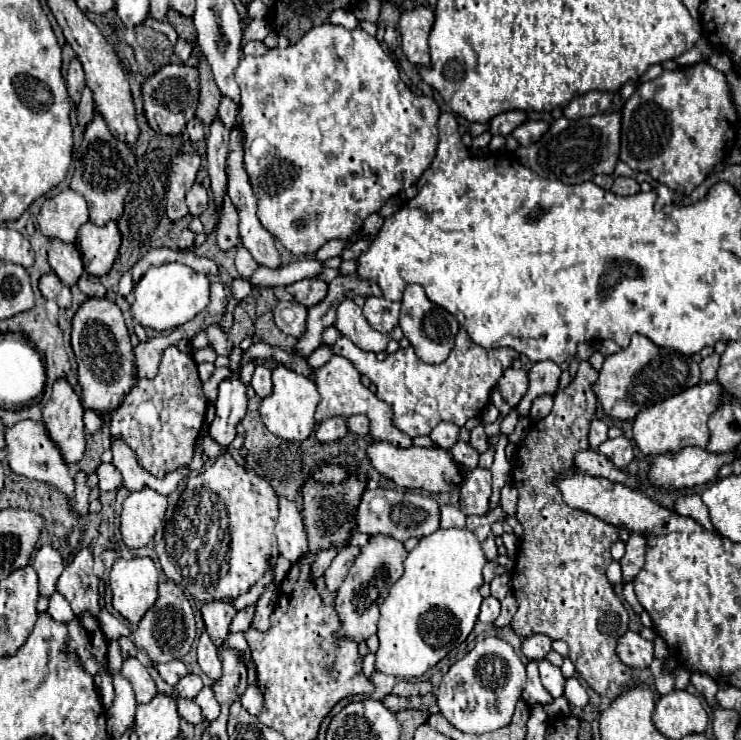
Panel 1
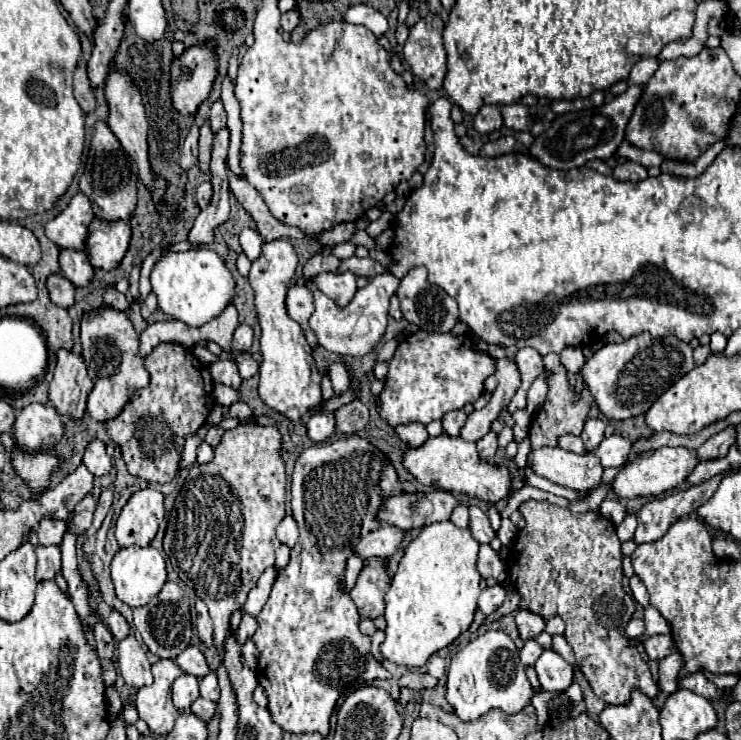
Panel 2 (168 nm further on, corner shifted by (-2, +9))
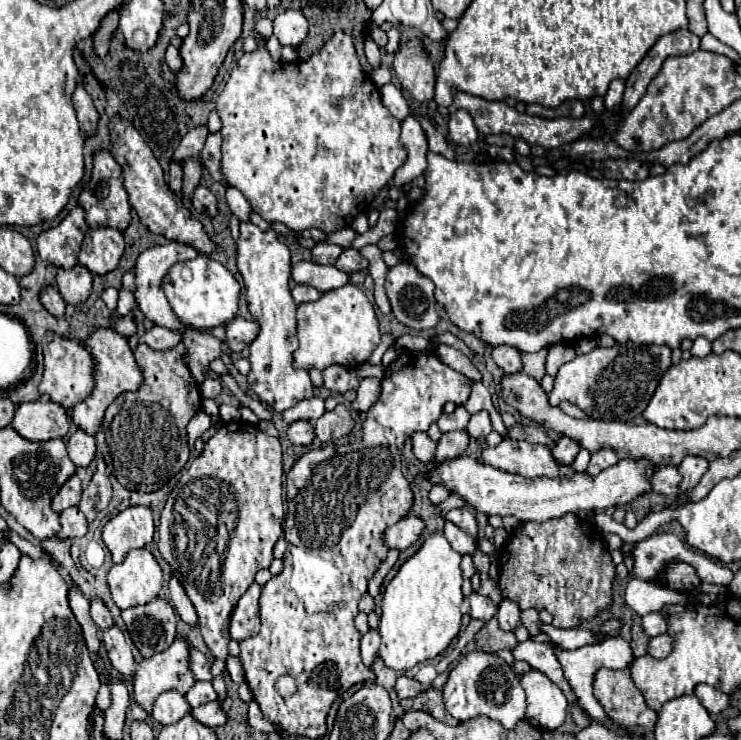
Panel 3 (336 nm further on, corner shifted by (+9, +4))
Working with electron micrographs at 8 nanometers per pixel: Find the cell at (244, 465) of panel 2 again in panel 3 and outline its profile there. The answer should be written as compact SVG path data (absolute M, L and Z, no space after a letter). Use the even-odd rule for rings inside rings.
M246 421L240 423L224 423L220 431L206 441L204 451L194 459L186 473L182 473L178 485L174 487L162 517L160 517L160 553L172 567L172 573L184 585L190 601L198 613L200 633L214 653L212 665L212 685L220 695L220 701L226 695L226 685L222 681L222 673L228 657L230 643L230 617L244 595L244 591L254 583L256 571L270 567L272 549L276 541L282 537L282 521L284 521L284 505L282 505L282 449L276 437L266 435L256 425Z

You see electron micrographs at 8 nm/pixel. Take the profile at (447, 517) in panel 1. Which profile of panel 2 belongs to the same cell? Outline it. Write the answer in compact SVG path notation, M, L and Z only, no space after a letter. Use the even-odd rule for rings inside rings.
M459 504L459 506L455 506L455 510L453 510L453 514L451 514L451 522L455 524L455 526L459 526L459 528L467 528L469 526L469 514L467 514L467 506L465 504Z

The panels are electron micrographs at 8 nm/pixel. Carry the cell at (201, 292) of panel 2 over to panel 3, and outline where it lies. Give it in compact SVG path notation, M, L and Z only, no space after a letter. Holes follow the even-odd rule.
M198 255L196 259L184 263L176 263L170 269L168 281L164 283L164 293L168 295L168 301L178 319L190 323L196 329L212 329L218 325L226 325L238 313L240 283L222 263L204 255Z

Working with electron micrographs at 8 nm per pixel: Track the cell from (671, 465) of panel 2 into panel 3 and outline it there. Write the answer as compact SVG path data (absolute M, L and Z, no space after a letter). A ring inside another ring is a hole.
M458 457L442 465L432 463L432 481L446 485L452 493L464 497L468 505L476 507L476 511L484 515L514 515L520 521L548 521L564 517L566 513L588 513L630 503L638 495L652 491L648 483L652 471L654 467L646 459L624 459L594 477L584 471L574 473L572 479L528 479L484 465L472 457Z

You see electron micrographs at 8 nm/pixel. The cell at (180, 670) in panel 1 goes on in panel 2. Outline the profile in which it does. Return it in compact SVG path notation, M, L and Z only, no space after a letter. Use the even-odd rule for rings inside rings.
M187 646L187 650L183 650L177 658L175 658L175 664L187 672L187 674L193 674L197 678L203 678L205 674L209 674L209 666L205 662L205 656L201 654L199 648L195 646Z

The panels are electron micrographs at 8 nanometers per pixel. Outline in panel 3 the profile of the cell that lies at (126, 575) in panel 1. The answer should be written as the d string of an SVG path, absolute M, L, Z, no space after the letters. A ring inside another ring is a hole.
M132 549L122 565L112 565L108 585L114 603L124 611L128 607L150 603L158 597L164 577L154 555L144 549Z

